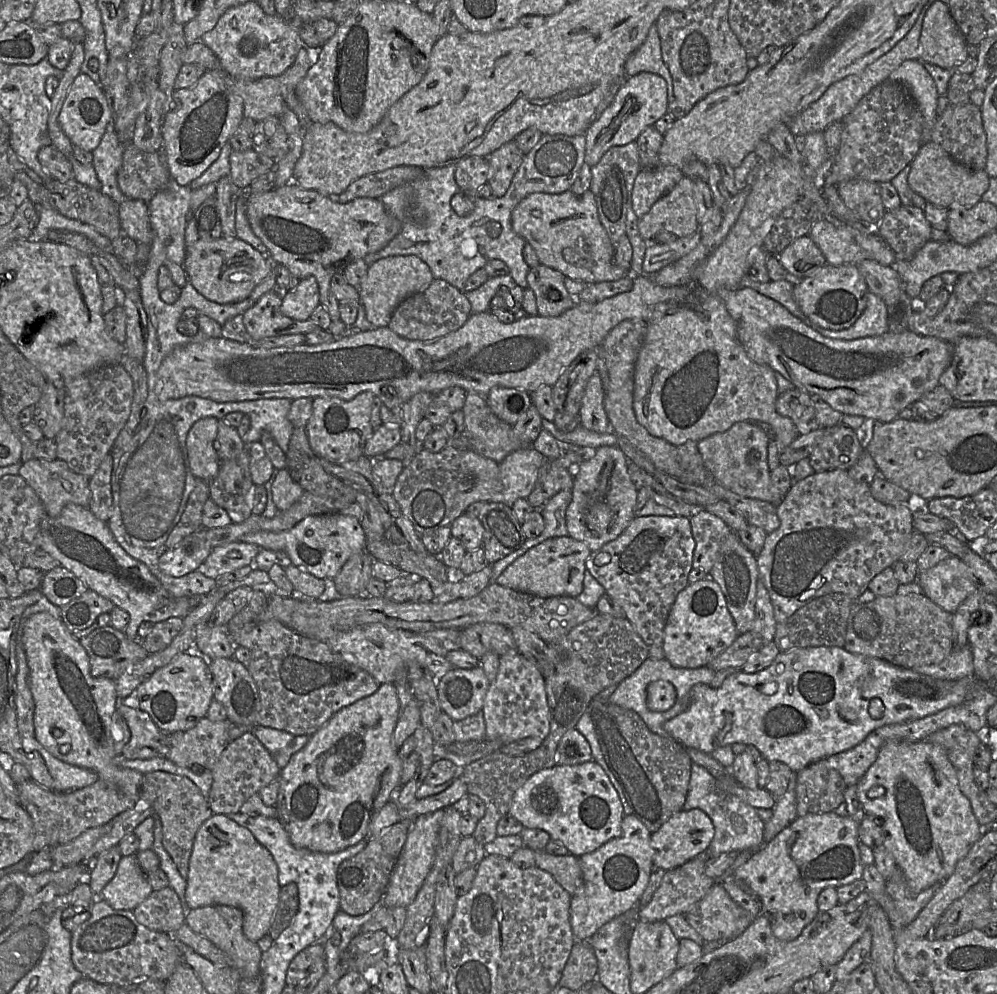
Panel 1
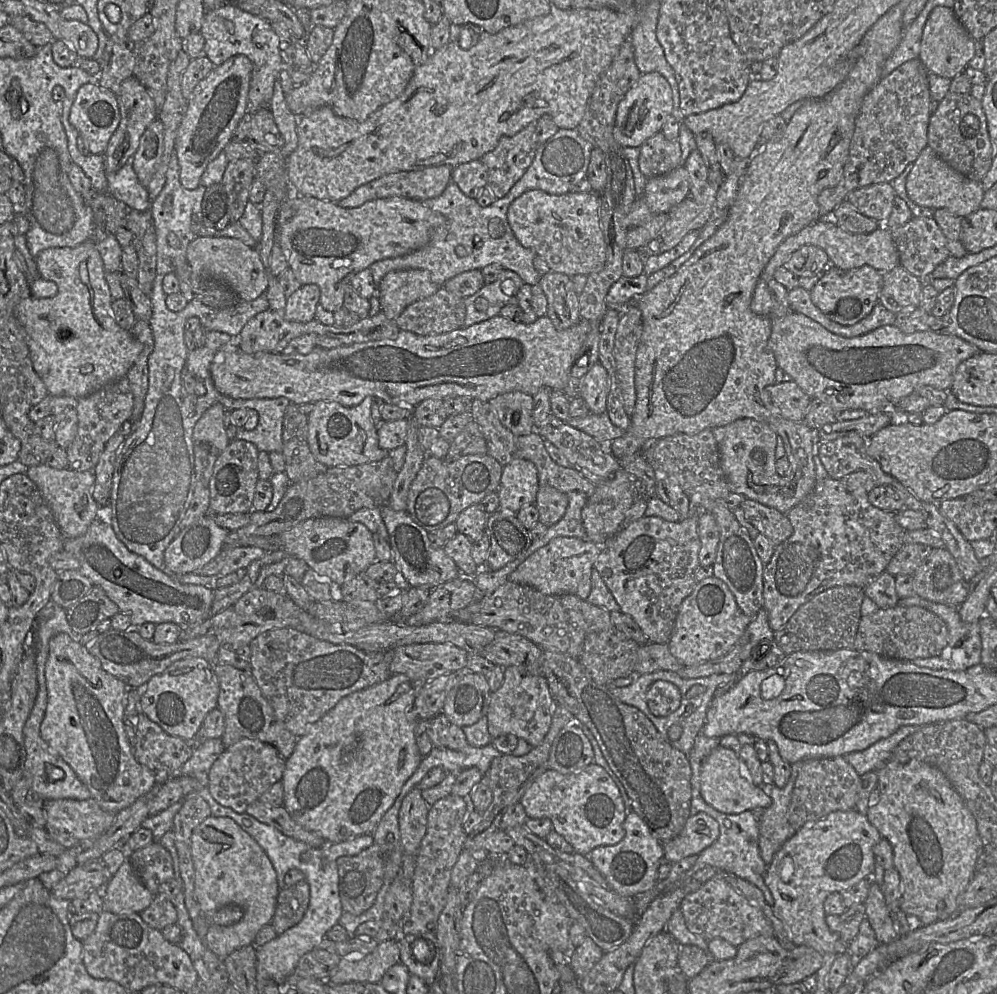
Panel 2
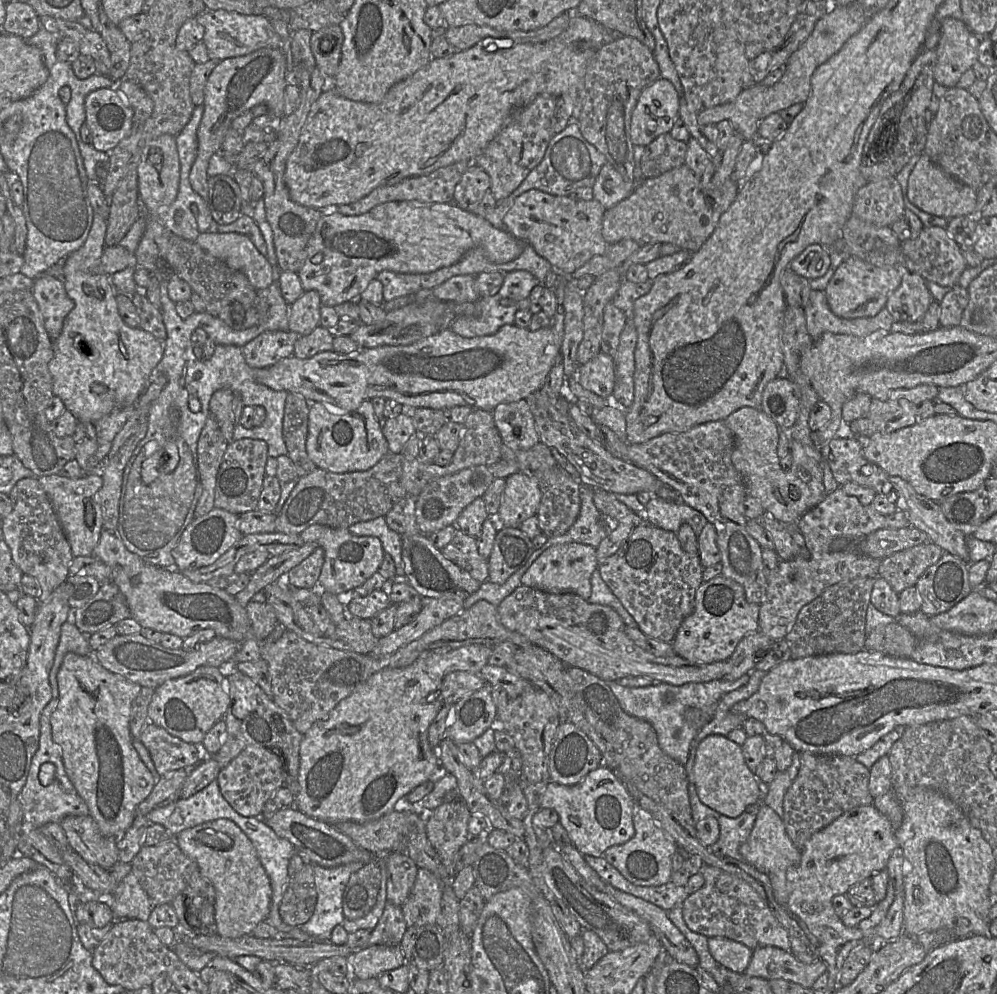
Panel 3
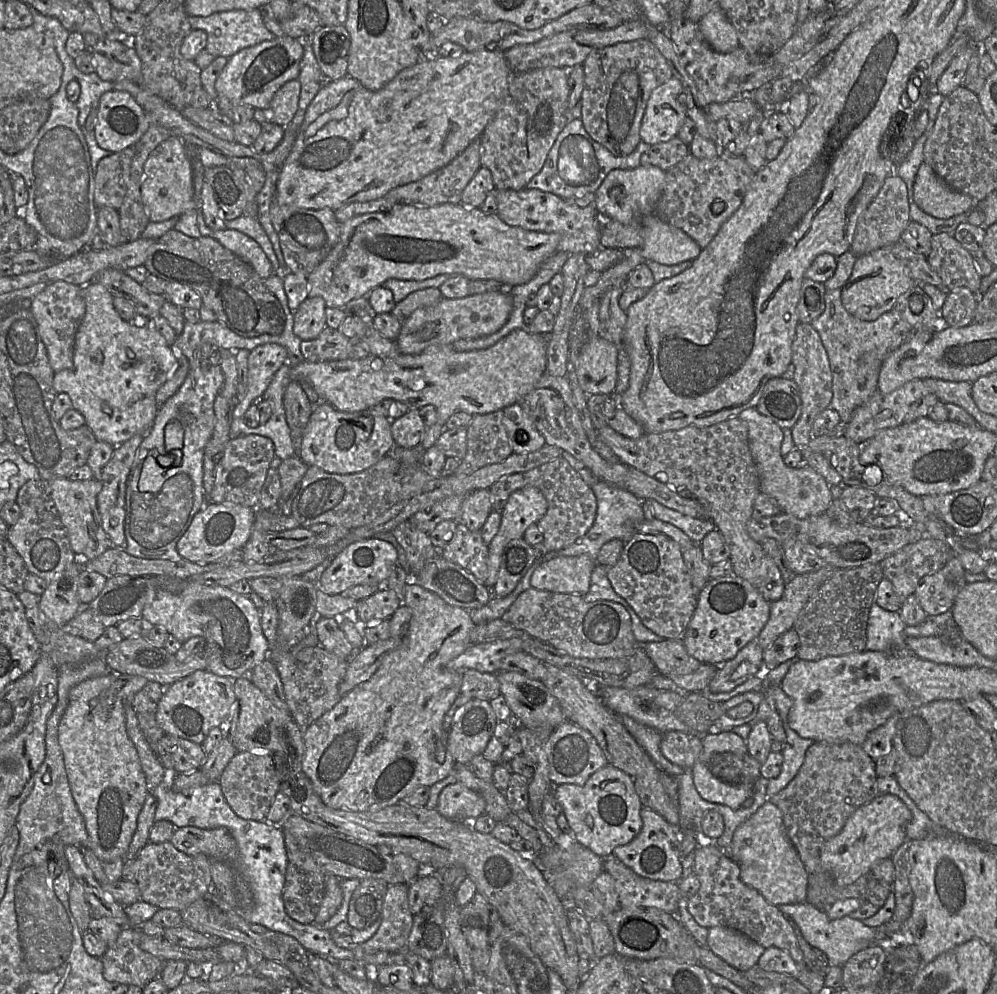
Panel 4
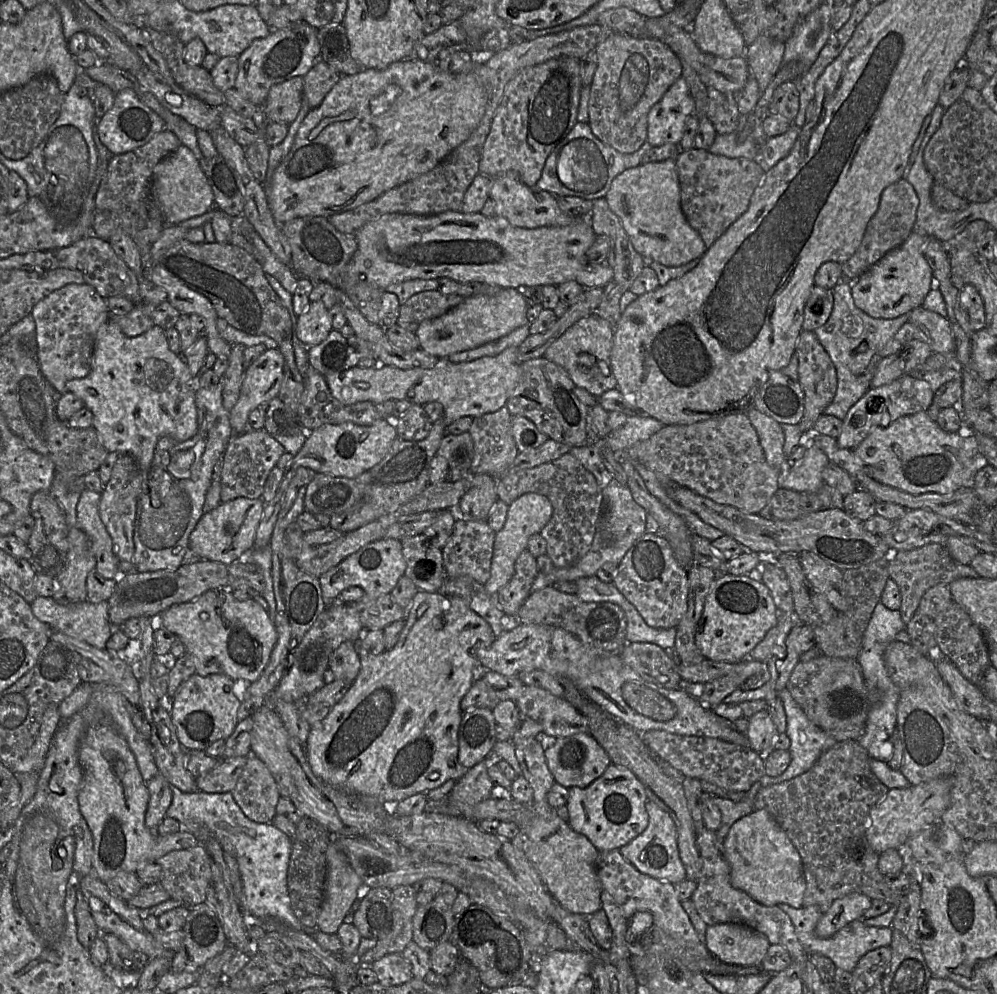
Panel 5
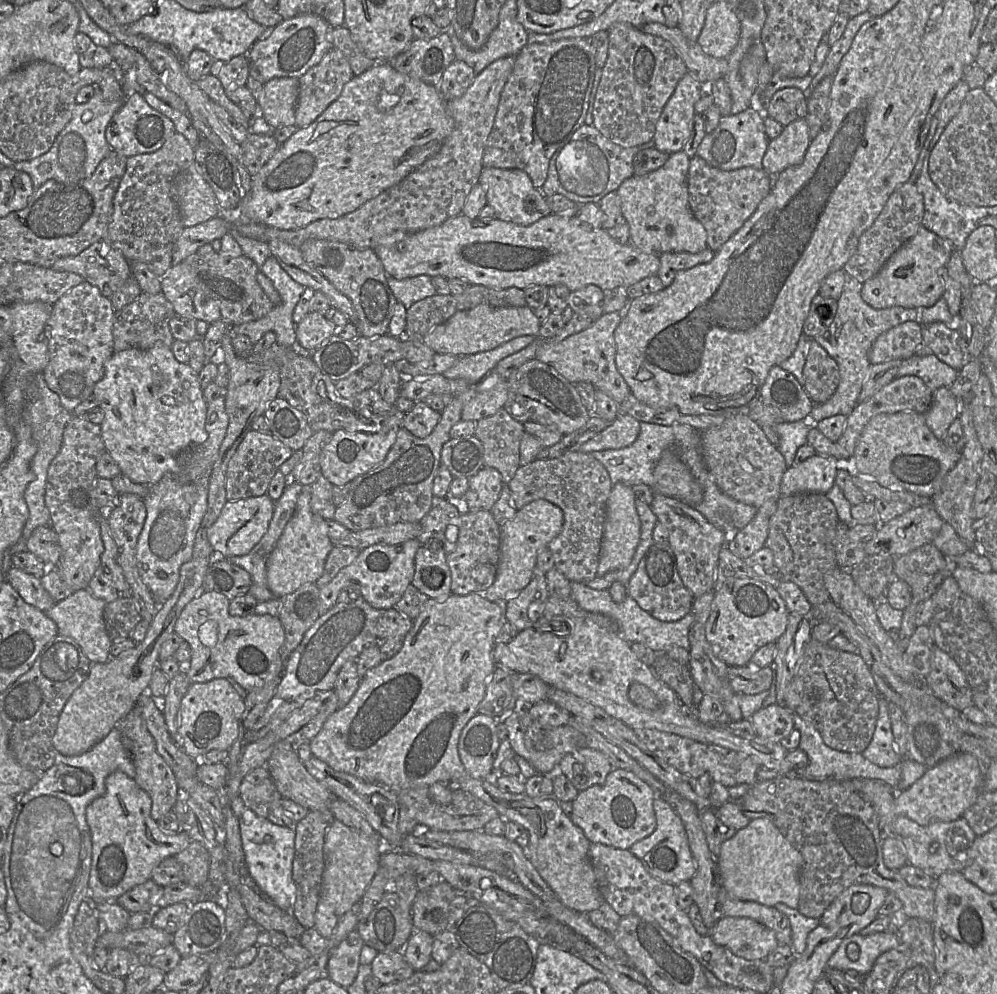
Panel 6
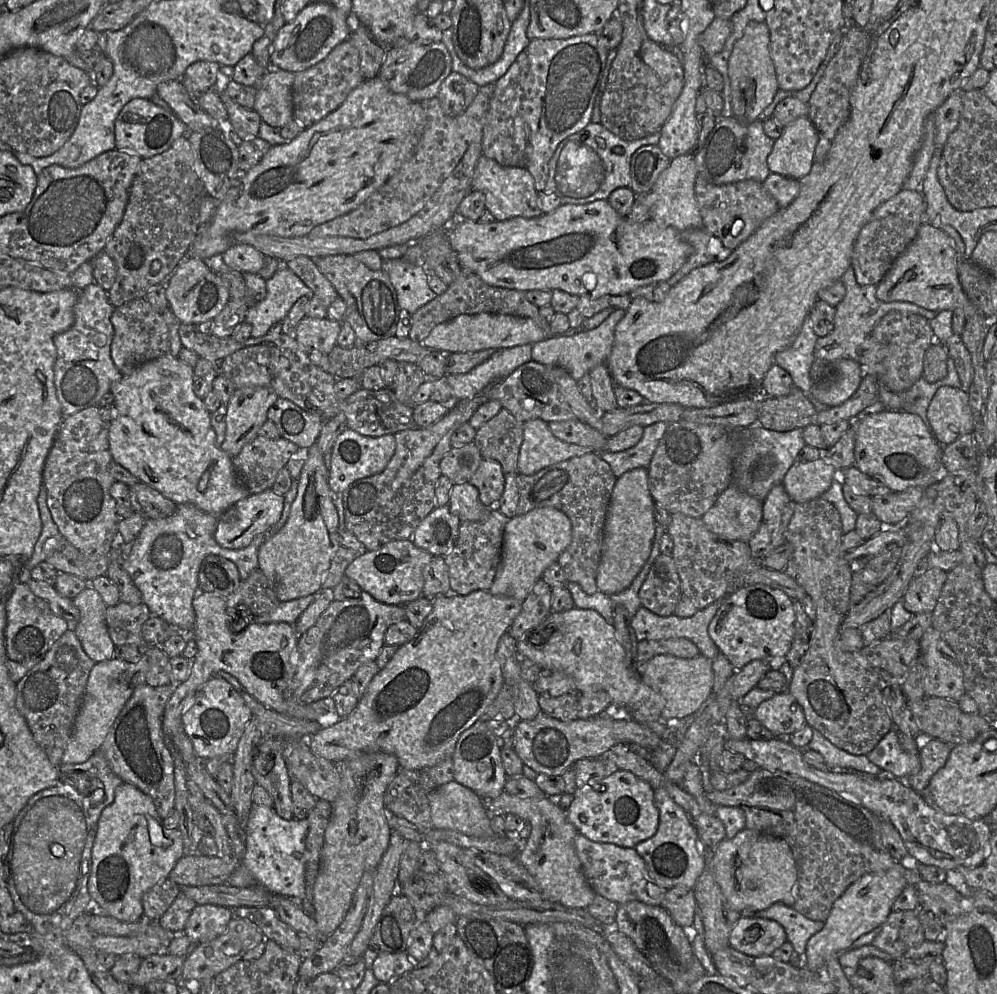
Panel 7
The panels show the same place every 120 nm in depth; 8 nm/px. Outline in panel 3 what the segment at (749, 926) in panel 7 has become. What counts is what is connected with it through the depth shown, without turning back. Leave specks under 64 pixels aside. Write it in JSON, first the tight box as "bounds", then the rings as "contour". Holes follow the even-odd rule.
{"bounds":[708,937,753,973],"contour":[[[725,937],[708,938],[708,947],[715,961],[736,973],[744,973],[753,954],[753,949]]]}

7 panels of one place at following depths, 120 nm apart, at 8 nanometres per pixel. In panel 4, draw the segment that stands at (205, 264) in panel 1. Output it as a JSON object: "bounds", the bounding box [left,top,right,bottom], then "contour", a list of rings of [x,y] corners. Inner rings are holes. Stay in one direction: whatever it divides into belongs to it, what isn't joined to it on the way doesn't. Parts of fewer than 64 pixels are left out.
{"bounds":[213,229,274,280],"contour":[[[225,229],[215,231],[213,238],[226,249],[251,265],[263,280],[274,274],[272,265],[266,254],[259,244],[249,236],[237,230]]]}

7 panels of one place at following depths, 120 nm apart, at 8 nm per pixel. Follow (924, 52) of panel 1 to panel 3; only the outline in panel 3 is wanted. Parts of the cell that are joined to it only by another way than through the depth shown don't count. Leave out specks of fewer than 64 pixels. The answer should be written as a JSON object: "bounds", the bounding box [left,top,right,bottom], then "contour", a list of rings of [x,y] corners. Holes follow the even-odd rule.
{"bounds":[934,17,981,88],"contour":[[[948,17],[941,22],[941,37],[936,47],[937,62],[934,68],[935,81],[946,88],[956,87],[961,76],[978,61],[981,37],[972,32],[959,19]]]}

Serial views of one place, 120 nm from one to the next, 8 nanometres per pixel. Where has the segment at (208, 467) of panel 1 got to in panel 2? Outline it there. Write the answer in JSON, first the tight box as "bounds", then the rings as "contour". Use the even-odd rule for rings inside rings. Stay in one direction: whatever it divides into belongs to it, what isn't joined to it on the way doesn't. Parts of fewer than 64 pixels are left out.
{"bounds":[194,403,231,454],"contour":[[[216,403],[206,410],[194,426],[194,443],[205,442],[219,454],[222,453],[231,442],[224,427],[225,413],[221,403]]]}

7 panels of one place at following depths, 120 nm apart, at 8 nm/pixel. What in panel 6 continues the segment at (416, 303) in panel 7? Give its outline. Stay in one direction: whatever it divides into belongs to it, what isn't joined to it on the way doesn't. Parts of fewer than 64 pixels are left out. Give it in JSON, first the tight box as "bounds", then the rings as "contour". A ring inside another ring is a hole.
{"bounds":[387,275,436,309],"contour":[[[427,275],[400,280],[387,276],[387,281],[397,301],[407,309],[417,301],[436,295],[431,277]]]}

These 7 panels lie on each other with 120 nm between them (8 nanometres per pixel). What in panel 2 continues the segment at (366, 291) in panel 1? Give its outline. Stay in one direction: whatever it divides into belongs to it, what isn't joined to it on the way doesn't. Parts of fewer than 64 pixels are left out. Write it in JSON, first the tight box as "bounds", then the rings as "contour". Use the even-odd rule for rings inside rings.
{"bounds":[376,269,439,319],"contour":[[[402,269],[387,273],[377,287],[376,297],[380,304],[380,312],[388,319],[396,319],[410,304],[432,296],[439,286],[435,284],[428,270]]]}

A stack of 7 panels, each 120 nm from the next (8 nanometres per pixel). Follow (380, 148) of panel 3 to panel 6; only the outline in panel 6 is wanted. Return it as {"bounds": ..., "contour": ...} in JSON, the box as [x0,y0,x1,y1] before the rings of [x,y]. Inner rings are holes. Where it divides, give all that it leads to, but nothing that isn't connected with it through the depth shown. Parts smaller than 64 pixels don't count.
{"bounds":[234,62,454,230],"contour":[[[377,62],[362,74],[354,75],[344,86],[340,96],[314,122],[307,127],[298,128],[288,140],[280,144],[262,169],[255,176],[252,176],[251,190],[247,194],[246,199],[243,202],[240,201],[234,213],[239,217],[239,220],[263,223],[264,225],[273,226],[281,230],[299,229],[320,219],[336,219],[353,212],[386,189],[398,184],[410,172],[435,155],[446,137],[453,130],[453,127],[454,121],[447,112],[446,100],[437,87],[397,71],[389,62]]]}

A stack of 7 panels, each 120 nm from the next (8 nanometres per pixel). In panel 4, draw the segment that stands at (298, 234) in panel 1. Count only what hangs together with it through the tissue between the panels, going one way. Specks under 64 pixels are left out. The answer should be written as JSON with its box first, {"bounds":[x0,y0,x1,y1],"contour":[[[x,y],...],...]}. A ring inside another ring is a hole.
{"bounds":[307,203,561,308],"contour":[[[462,203],[437,206],[395,204],[389,210],[357,215],[340,224],[336,245],[317,268],[307,276],[308,297],[321,297],[328,308],[342,308],[351,301],[382,286],[388,279],[425,280],[441,274],[463,275],[470,280],[493,279],[503,286],[525,284],[540,265],[555,252],[561,239],[558,233],[535,232],[506,224],[497,213],[486,214],[480,208]]]}

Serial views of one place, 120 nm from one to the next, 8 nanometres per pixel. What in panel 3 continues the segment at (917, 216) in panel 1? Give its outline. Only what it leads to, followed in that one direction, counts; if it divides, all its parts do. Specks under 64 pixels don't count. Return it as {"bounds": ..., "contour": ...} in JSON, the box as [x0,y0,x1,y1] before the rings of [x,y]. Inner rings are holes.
{"bounds":[900,227,968,287],"contour":[[[924,227],[916,239],[900,242],[901,251],[905,257],[905,269],[920,275],[926,281],[944,287],[955,287],[962,273],[968,268],[961,247],[942,227]]]}

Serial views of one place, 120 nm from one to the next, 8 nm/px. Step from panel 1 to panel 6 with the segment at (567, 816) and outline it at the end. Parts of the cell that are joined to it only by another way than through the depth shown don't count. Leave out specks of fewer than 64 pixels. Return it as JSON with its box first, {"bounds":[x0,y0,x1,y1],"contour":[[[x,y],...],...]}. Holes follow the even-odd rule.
{"bounds":[569,768,655,849],"contour":[[[621,768],[612,769],[603,784],[578,791],[577,796],[571,801],[572,810],[569,817],[591,843],[629,849],[655,830],[654,799],[654,790],[635,774]]]}

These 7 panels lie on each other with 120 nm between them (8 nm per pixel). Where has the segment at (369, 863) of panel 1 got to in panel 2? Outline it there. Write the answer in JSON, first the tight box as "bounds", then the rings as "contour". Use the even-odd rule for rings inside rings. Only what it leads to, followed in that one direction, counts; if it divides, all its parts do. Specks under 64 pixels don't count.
{"bounds":[337,843,384,916],"contour":[[[373,843],[355,856],[344,856],[337,859],[339,875],[339,896],[343,911],[358,916],[373,905],[383,885],[384,861],[381,849]]]}

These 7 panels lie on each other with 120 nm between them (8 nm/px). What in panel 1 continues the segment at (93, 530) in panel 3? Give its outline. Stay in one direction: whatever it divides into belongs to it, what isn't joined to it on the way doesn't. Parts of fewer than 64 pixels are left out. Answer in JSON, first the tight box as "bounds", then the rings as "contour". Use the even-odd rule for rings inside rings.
{"bounds":[18,458,91,517],"contour":[[[33,458],[21,465],[18,473],[40,498],[49,517],[58,517],[69,503],[88,508],[91,500],[90,478],[72,471],[66,462],[60,459],[45,460]]]}

